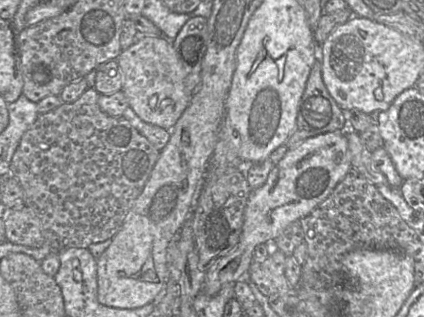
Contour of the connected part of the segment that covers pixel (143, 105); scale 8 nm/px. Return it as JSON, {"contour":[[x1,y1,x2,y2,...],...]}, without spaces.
{"contour":[[144,36,117,57,122,73,122,91,129,106,145,122,170,131,189,106,193,94,185,87,185,70,171,40]]}

